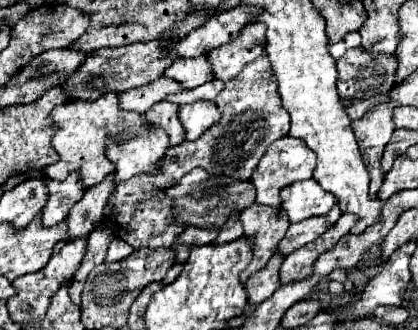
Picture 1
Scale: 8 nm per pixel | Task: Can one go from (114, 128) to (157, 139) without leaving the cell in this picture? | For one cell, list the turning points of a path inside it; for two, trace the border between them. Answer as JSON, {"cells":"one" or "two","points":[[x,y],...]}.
{"cells":"two","points":[[113,174],[115,166],[106,156],[107,143],[110,140],[120,143],[121,141],[148,135],[150,133],[150,124]]}

